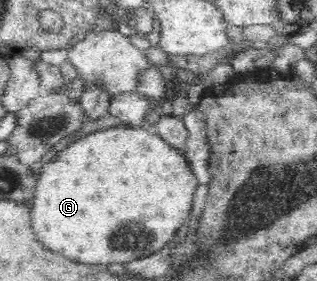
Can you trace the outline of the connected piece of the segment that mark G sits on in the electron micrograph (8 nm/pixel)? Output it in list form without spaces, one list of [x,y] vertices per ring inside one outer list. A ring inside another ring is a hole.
[[[119,125],[96,131],[84,138],[64,143],[56,152],[56,157],[49,163],[45,163],[41,172],[35,189],[34,198],[32,199],[31,216],[34,227],[34,232],[40,243],[44,243],[44,248],[60,253],[68,259],[76,259],[78,263],[90,263],[94,265],[110,265],[110,263],[127,264],[128,262],[142,259],[160,251],[168,245],[168,242],[174,239],[174,235],[180,225],[188,219],[188,213],[192,209],[192,199],[194,199],[194,191],[200,185],[196,175],[193,175],[193,170],[186,160],[184,151],[172,147],[171,144],[166,143],[164,139],[160,138],[157,133],[148,132],[143,128],[130,128],[128,126]]]

